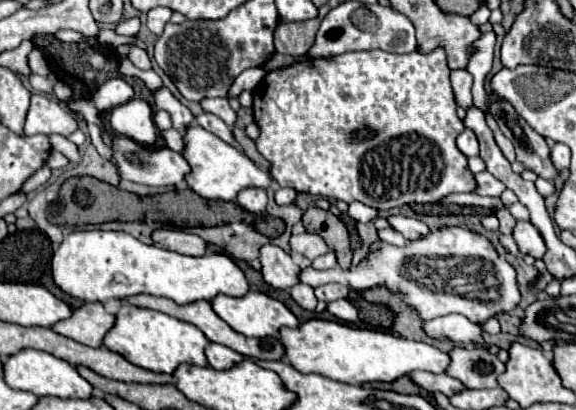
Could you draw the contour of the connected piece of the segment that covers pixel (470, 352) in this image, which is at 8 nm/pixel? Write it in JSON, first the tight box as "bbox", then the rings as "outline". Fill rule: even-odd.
{"bbox":[445,346,505,388],"outline":[[[455,346],[447,354],[451,358],[451,364],[447,366],[445,372],[451,378],[457,378],[467,388],[495,388],[497,386],[497,376],[505,370],[505,364],[497,356],[489,354],[485,348]],[[479,360],[483,360],[491,366],[491,370],[487,374],[475,372],[473,364],[479,362]]]}

